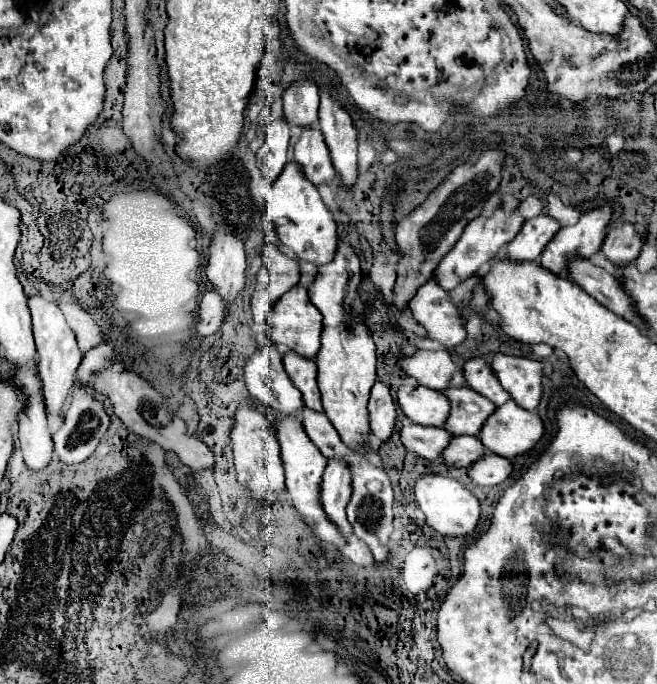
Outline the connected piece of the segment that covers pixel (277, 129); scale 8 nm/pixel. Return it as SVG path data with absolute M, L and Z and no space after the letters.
M283 115L267 125L265 145L261 147L257 161L259 161L259 169L263 171L269 183L273 183L279 177L285 163L289 161L287 159L289 137L291 137L291 127L287 125L287 119Z

